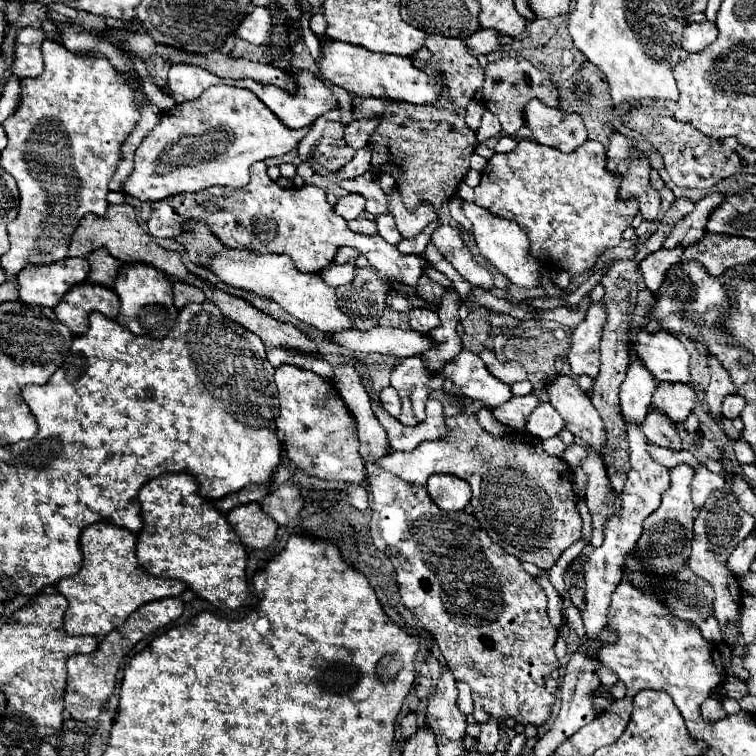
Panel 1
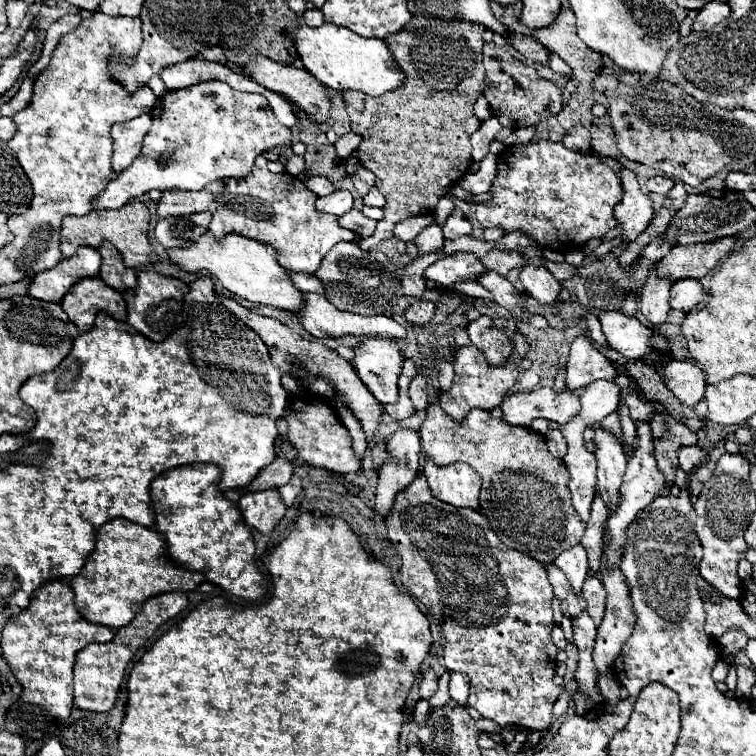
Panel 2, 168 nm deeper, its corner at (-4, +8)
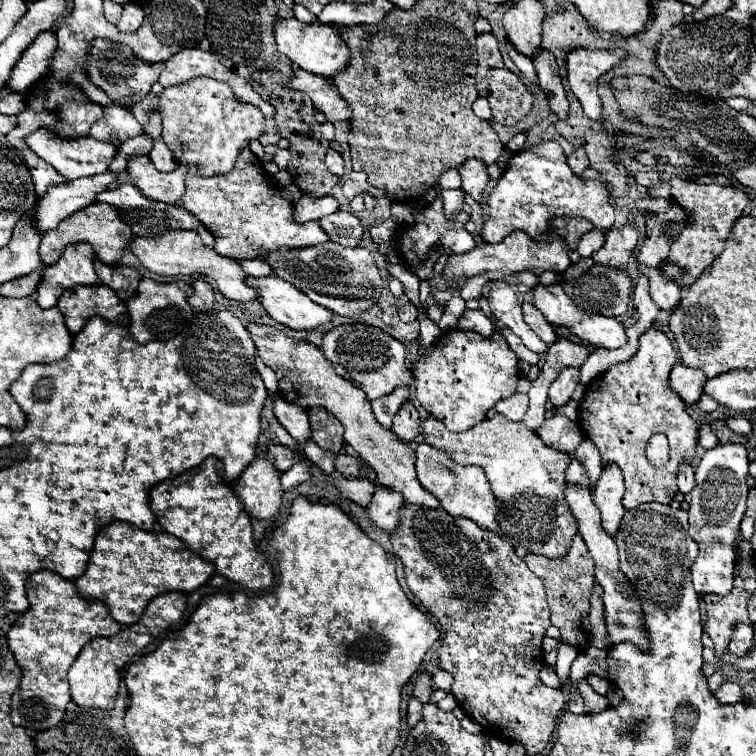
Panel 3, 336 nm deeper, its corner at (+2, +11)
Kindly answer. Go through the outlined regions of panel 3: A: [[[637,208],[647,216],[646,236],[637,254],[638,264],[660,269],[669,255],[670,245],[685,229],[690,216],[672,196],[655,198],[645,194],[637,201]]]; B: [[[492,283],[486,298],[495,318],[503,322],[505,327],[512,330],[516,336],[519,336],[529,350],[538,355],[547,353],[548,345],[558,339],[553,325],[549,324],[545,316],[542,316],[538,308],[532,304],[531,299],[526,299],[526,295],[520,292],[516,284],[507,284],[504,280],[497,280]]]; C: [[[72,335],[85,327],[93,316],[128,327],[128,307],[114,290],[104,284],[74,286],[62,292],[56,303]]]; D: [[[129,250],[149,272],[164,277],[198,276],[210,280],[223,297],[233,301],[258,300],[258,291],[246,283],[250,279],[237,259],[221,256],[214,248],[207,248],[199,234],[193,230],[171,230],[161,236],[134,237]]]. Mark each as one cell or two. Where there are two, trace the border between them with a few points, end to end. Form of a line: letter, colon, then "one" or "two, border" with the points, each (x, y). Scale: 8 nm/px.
A: one
B: two, border (525, 298), (521, 305), (524, 321), (547, 345)
C: one
D: one

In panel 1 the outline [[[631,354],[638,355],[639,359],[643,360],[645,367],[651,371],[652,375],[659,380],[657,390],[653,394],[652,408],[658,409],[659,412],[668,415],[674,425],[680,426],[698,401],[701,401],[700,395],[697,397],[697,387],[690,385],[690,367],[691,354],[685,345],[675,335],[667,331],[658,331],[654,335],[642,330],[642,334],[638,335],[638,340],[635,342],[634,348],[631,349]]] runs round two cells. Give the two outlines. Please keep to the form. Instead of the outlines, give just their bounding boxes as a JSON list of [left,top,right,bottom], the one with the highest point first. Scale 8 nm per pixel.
[[631,330,691,383],[652,382,698,426]]

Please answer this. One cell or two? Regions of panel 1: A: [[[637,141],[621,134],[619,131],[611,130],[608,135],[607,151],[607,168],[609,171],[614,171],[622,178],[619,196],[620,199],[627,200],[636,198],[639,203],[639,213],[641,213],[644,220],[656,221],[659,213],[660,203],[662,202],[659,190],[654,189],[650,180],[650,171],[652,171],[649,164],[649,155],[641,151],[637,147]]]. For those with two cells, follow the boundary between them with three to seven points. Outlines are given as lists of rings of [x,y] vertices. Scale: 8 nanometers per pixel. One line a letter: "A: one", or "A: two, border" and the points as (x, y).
A: one

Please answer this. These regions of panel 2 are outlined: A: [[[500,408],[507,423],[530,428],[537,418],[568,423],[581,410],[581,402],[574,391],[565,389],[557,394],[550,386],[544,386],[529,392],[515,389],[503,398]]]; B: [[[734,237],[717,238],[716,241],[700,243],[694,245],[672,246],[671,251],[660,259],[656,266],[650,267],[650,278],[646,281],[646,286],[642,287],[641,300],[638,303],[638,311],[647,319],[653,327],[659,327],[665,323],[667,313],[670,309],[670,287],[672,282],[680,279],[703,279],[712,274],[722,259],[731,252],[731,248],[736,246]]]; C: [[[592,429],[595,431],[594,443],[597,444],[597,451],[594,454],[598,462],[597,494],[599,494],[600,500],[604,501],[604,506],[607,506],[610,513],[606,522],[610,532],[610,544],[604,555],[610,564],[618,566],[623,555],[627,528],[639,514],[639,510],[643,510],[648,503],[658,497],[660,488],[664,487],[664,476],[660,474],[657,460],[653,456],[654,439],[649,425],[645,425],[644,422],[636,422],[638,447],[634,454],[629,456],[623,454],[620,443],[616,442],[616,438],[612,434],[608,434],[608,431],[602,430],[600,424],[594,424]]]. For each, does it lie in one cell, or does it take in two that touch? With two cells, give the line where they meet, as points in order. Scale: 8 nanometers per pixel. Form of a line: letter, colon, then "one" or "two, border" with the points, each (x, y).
A: one
B: two, border (656, 266), (655, 273), (660, 278), (667, 278), (671, 282)
C: two, border (629, 456), (619, 490), (620, 501), (617, 508), (610, 514)

